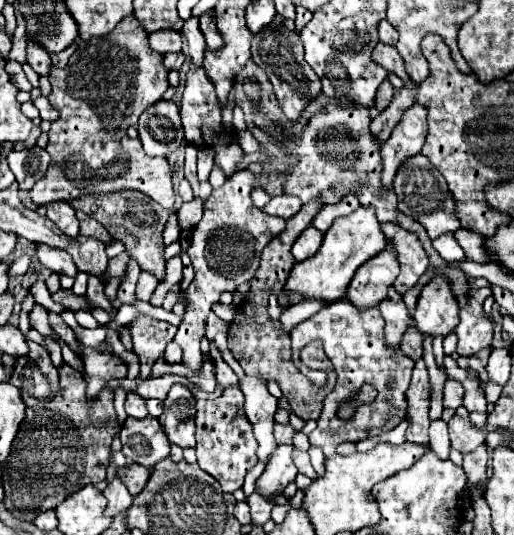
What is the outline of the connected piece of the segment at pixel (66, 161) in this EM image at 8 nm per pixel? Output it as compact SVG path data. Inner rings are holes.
M135 17L123 19L105 37L87 43L79 41L67 67L51 67L49 79L53 91L49 101L61 117L51 123L49 143L45 147L51 155L51 165L45 177L31 187L29 199L37 207L45 207L53 201L73 201L87 195L135 189L143 191L161 207L173 207L175 191L167 157L147 157L141 141L127 137L129 125L135 125L139 115L167 91L167 75L163 55L151 51L147 31L143 31Z

